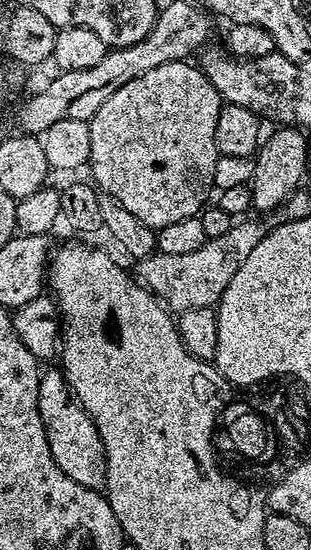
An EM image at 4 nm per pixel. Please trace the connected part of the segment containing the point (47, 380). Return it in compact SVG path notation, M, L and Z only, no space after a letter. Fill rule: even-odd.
M44 370L40 374L39 416L45 425L49 453L53 453L53 461L57 461L61 473L65 473L65 477L73 477L73 481L77 481L77 485L85 485L85 489L103 491L107 486L107 458L101 433L75 398L62 370Z

